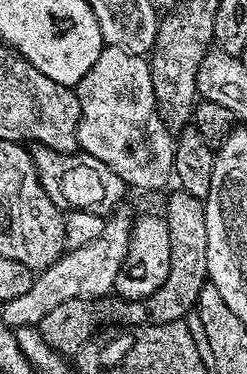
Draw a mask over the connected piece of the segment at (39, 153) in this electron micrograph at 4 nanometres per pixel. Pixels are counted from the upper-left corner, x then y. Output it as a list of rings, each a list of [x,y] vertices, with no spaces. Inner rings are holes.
[[[34,145],[30,149],[30,157],[48,199],[52,199],[52,203],[56,203],[60,210],[82,210],[105,218],[121,206],[118,204],[122,196],[128,193],[128,186],[121,181],[119,175],[86,152],[61,153],[52,151],[47,145]]]

